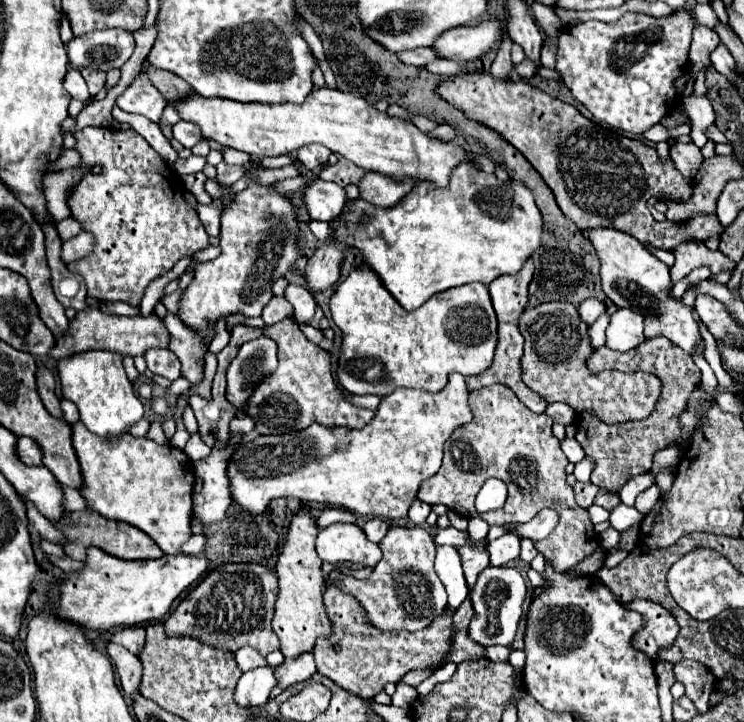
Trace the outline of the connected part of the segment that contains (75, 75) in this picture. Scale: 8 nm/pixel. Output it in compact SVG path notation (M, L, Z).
M69 69L69 71L67 71L67 75L65 75L65 79L63 79L63 87L65 87L65 91L67 91L73 99L79 99L79 101L87 101L87 99L89 99L87 85L85 85L81 73L75 71L75 69Z

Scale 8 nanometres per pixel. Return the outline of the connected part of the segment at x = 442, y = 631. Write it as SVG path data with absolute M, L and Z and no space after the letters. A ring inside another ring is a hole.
M325 589L323 603L333 629L329 637L315 641L313 655L317 671L363 699L375 697L387 683L399 683L411 669L437 667L449 649L451 615L441 615L427 629L415 633L375 633L375 629L363 621L363 609L359 609L353 597L339 593L339 589Z

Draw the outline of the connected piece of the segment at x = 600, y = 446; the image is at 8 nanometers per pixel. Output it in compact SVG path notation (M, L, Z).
M655 337L647 339L643 345L619 353L611 351L607 347L595 349L593 355L587 361L591 371L603 371L603 369L617 369L623 373L655 373L661 381L661 395L657 399L657 405L653 413L641 421L625 421L619 425L603 425L597 417L591 417L589 413L583 413L577 423L577 435L575 439L581 443L585 453L595 459L595 469L591 473L591 483L599 489L605 489L609 493L619 493L619 489L633 479L635 475L647 473L653 467L653 457L659 449L665 449L667 445L675 443L679 437L679 415L687 407L687 399L695 385L701 381L701 373L697 365L693 363L691 355L687 355L683 349L673 345L667 337Z

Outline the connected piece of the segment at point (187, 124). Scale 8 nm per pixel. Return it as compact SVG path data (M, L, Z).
M179 121L173 125L173 137L187 149L193 149L201 139L201 129L191 121Z

